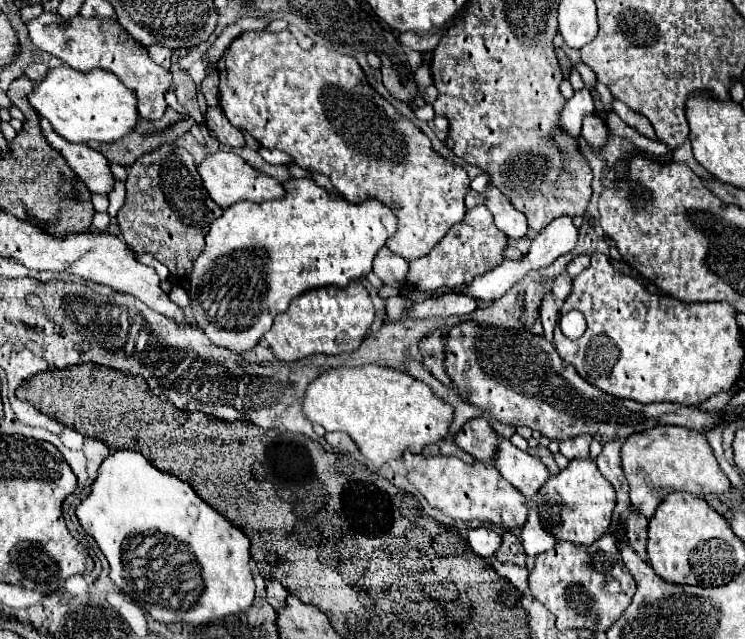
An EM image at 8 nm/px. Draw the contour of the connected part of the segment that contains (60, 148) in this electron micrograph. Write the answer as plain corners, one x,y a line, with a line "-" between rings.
39,119
41,131
47,139
47,143
63,155
67,165
73,169
73,173
87,185
91,193
109,193
113,185
113,175
109,171
109,161
95,149
91,149
85,143
67,143
67,139
59,139
55,131
51,131
51,125
47,119

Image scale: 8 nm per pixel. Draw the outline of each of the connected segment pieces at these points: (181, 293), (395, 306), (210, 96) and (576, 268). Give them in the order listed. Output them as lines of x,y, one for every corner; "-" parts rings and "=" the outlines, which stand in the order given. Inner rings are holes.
173,285
173,289
169,291
169,299
173,303
177,303
179,307
187,307
189,305
189,295
185,293
185,289
181,285
=
403,295
389,297
389,299
385,301
387,319
389,319
389,321
401,321
401,319
403,319
403,313
407,311
407,307
411,307
411,301
405,299
=
213,69
207,79
201,83
201,93
207,101
209,107
219,107
219,77
217,77
217,69
=
575,255
575,257
567,263
565,271
567,271
571,277
575,277
575,275
579,275
587,265
589,265
589,257
587,257
587,255

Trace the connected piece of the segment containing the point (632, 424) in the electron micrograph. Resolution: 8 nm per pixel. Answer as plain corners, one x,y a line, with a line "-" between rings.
463,321
445,335
445,371
451,377
459,397
481,407
491,421
507,425
525,425
549,439
569,439
581,433
605,435
607,439
625,441
633,433
659,425
681,425
705,431
721,421
723,411
703,413
697,407
677,403
635,403
617,399
587,383
575,367
565,365
551,341
533,335
527,329
503,329

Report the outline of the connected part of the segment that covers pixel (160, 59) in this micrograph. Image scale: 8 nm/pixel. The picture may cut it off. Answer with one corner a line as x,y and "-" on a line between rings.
151,45
151,47
147,47
147,51
149,51
149,57
155,61
155,63
159,63
159,65
163,65
167,71
171,69
171,49
167,49
167,47
163,47
163,45

